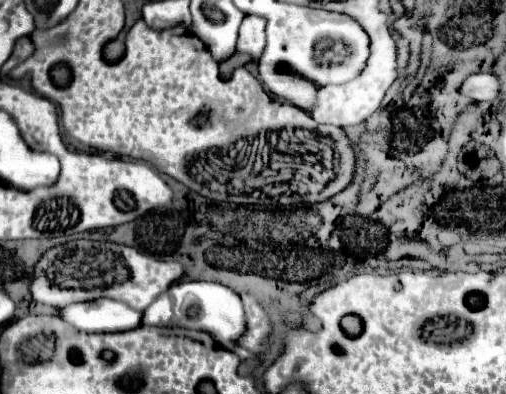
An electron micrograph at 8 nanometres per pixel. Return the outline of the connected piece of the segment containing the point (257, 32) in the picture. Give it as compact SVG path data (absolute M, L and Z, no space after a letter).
M245 16L245 18L243 18L243 24L241 24L241 28L239 28L237 52L249 54L249 56L251 56L251 62L259 64L263 50L265 50L263 18L259 18L259 16Z

